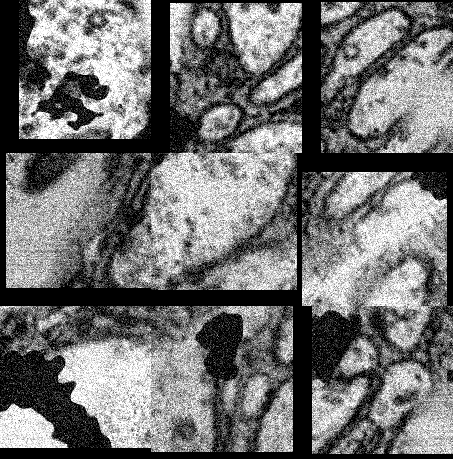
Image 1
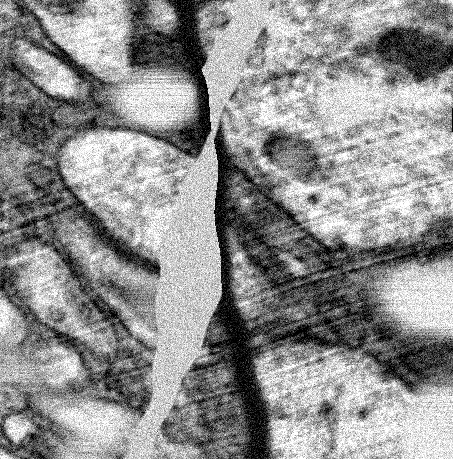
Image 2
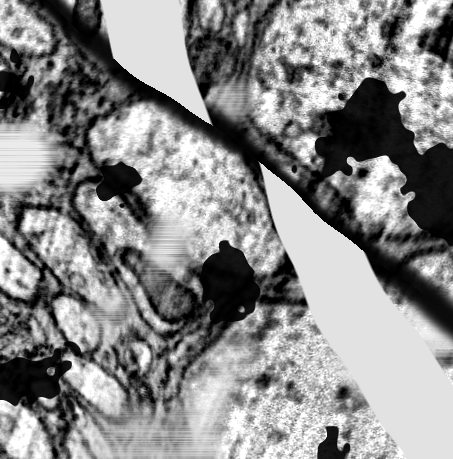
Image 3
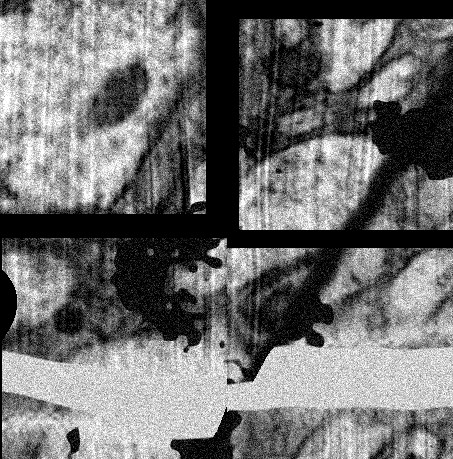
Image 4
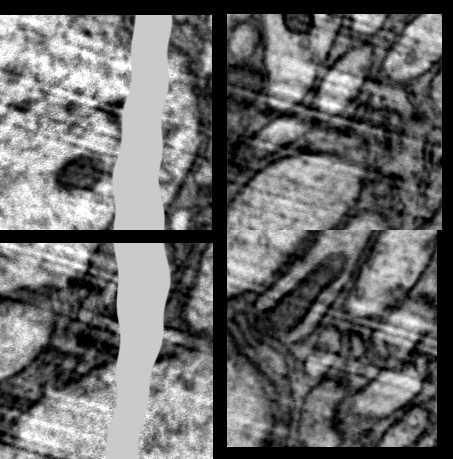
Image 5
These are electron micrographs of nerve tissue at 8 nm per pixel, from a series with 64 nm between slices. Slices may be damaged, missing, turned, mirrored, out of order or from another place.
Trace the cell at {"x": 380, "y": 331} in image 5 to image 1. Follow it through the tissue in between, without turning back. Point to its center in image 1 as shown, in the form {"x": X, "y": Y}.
{"x": 362, "y": 357}

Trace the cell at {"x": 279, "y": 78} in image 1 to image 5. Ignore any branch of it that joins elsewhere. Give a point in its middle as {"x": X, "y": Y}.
{"x": 349, "y": 72}

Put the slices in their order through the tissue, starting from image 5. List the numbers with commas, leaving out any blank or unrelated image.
5, 3, 2, 4, 1

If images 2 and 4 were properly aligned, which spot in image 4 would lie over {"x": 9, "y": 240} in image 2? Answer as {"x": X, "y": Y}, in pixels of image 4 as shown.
{"x": 409, "y": 207}

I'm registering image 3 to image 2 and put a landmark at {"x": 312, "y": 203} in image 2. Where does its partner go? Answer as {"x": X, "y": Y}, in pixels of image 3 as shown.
{"x": 363, "y": 178}

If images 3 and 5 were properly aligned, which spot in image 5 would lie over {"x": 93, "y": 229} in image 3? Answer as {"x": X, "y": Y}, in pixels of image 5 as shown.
{"x": 363, "y": 244}

